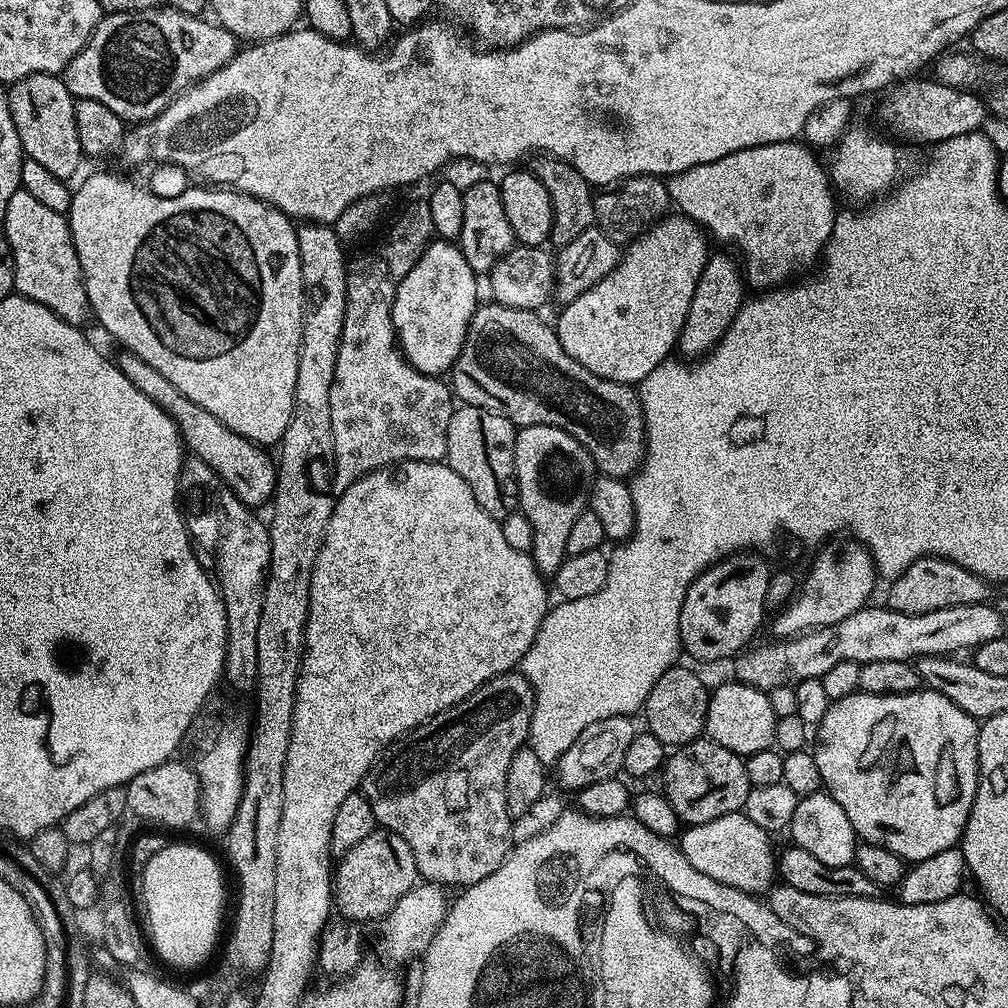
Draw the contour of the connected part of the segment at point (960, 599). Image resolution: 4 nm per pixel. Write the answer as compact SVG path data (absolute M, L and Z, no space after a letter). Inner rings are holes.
M921 556L918 562L914 562L901 576L895 577L888 588L887 607L902 614L930 614L934 610L953 608L954 606L966 606L967 604L983 604L989 599L989 581L984 577L958 566L953 560L943 560L940 556Z

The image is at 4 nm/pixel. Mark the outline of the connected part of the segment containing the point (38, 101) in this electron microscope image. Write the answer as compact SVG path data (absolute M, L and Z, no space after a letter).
M39 72L16 81L8 88L8 105L10 118L14 118L14 130L18 130L27 159L38 162L38 166L46 166L50 174L63 181L79 170L82 149L74 118L76 100L59 75Z

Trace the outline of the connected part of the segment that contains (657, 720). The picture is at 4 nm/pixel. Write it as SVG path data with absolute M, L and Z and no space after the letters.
M680 667L667 668L662 678L654 682L642 709L642 717L648 723L645 724L647 731L652 732L658 742L672 750L689 744L692 740L701 739L705 735L708 722L709 685L704 685L704 680L698 673Z

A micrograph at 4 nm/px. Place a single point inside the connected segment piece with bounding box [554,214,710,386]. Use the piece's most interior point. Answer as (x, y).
(627, 324)

